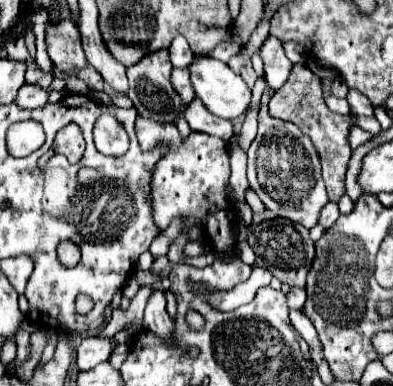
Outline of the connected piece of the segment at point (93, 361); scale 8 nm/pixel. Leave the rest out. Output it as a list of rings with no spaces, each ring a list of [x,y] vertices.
[[[122,330],[110,340],[104,336],[84,336],[78,346],[78,358],[76,364],[80,370],[92,370],[100,362],[106,362],[114,350],[116,344],[126,343],[131,336]]]

